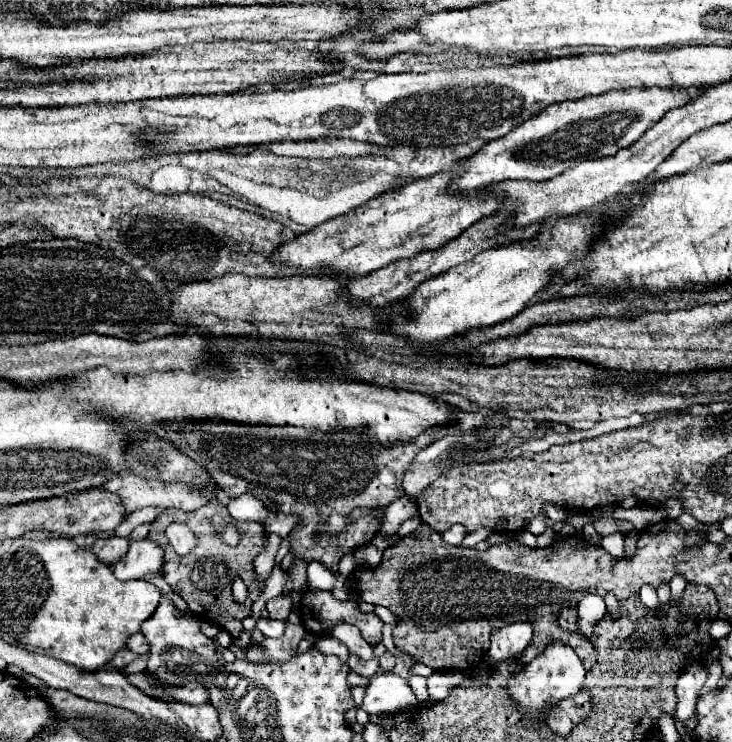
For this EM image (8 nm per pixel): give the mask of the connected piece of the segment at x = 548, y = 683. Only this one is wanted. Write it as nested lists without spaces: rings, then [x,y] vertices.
[[[549,641],[545,651],[539,653],[531,663],[527,663],[519,673],[511,677],[507,683],[509,699],[517,701],[517,709],[535,723],[547,723],[549,709],[559,701],[579,693],[585,681],[585,669],[577,657],[577,653],[565,645],[563,641]]]

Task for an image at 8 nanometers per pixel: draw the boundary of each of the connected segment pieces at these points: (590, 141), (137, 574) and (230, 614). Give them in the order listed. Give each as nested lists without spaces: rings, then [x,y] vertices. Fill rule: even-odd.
[[[661,87],[611,91],[579,101],[557,103],[555,107],[543,109],[535,119],[515,127],[509,135],[489,141],[475,155],[457,161],[465,173],[453,179],[451,189],[481,191],[491,183],[503,179],[553,179],[563,171],[575,167],[583,159],[601,159],[615,155],[615,151],[635,143],[649,127],[653,127],[669,109],[683,107],[697,99],[701,91],[663,91]]]
[[[131,541],[127,555],[113,565],[117,579],[141,579],[143,575],[161,575],[163,567],[163,549],[149,541]]]
[[[189,513],[187,517],[191,521],[191,527],[193,527],[199,543],[185,557],[165,555],[165,569],[163,569],[165,579],[171,585],[173,593],[183,597],[183,601],[189,605],[191,613],[195,613],[197,617],[203,617],[203,621],[215,623],[217,627],[229,631],[233,639],[237,639],[243,633],[241,621],[245,617],[251,617],[251,607],[263,593],[263,581],[259,577],[255,577],[253,559],[259,553],[259,541],[263,545],[265,537],[267,537],[265,527],[261,523],[249,525],[249,527],[253,527],[253,535],[245,537],[237,547],[231,547],[221,539],[219,533],[215,533],[211,529],[203,529],[199,525],[199,513]],[[255,527],[257,527],[257,531],[255,531]],[[237,577],[243,579],[243,583],[247,585],[247,599],[243,603],[237,603],[231,595],[231,583]]]

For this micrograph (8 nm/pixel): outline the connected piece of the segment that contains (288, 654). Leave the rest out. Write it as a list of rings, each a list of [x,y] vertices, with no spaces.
[[[289,625],[287,631],[278,639],[265,638],[263,645],[251,645],[247,651],[247,659],[253,663],[271,663],[271,661],[287,661],[297,653],[299,641],[305,637],[305,627]]]

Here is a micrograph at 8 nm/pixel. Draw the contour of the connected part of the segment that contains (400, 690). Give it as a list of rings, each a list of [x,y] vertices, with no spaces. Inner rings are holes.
[[[379,673],[371,677],[371,683],[367,687],[363,709],[371,715],[375,713],[393,713],[393,711],[405,711],[415,709],[417,697],[411,691],[411,685],[407,679],[395,673]]]

